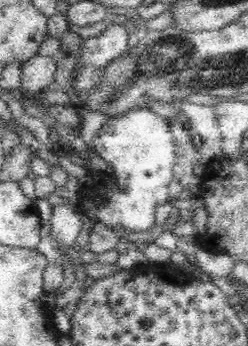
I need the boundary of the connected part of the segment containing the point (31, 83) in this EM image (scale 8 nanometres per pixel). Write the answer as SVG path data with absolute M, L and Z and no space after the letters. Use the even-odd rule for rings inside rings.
M38 55L22 62L21 89L28 96L42 91L56 82L56 58L54 55Z

